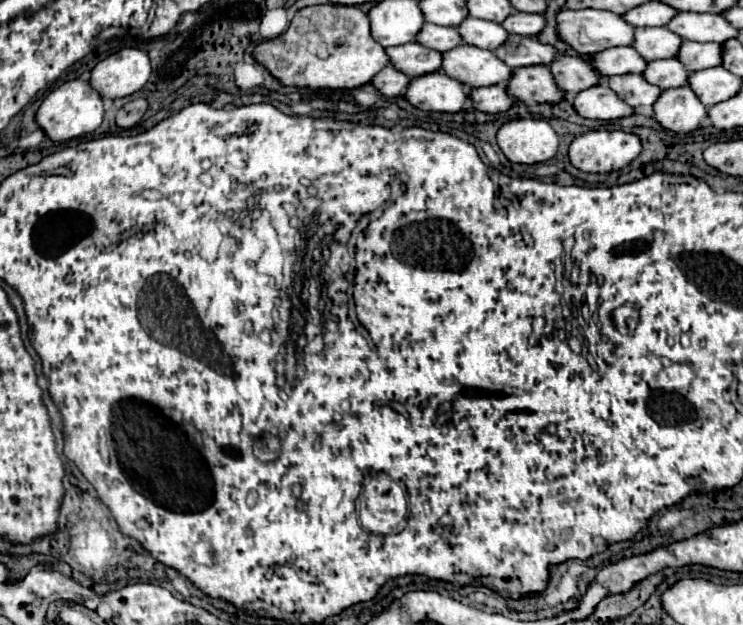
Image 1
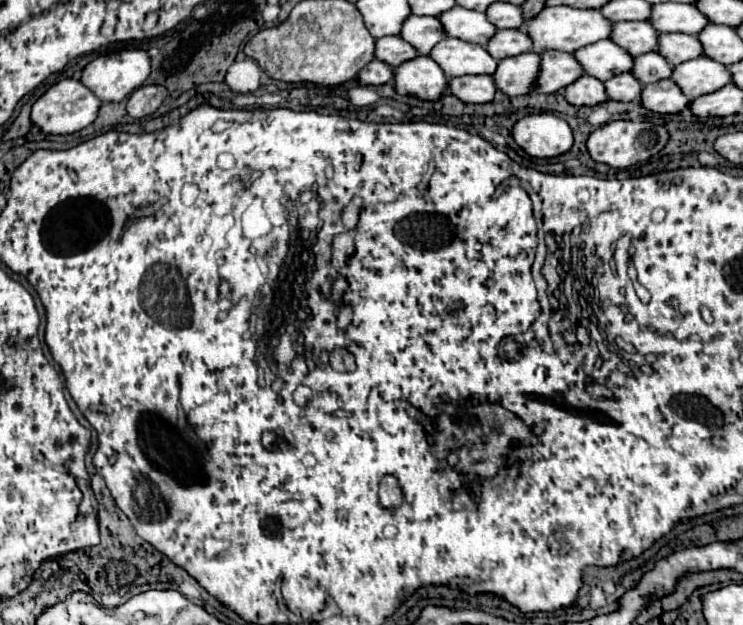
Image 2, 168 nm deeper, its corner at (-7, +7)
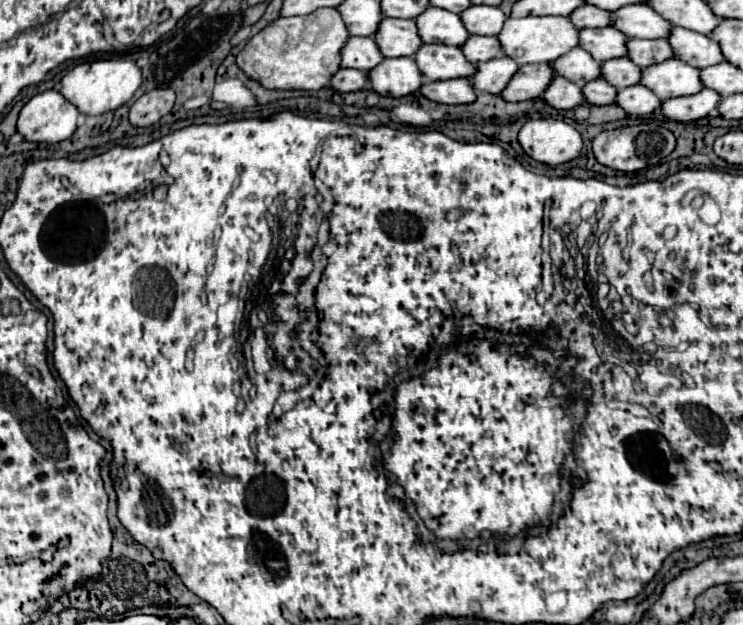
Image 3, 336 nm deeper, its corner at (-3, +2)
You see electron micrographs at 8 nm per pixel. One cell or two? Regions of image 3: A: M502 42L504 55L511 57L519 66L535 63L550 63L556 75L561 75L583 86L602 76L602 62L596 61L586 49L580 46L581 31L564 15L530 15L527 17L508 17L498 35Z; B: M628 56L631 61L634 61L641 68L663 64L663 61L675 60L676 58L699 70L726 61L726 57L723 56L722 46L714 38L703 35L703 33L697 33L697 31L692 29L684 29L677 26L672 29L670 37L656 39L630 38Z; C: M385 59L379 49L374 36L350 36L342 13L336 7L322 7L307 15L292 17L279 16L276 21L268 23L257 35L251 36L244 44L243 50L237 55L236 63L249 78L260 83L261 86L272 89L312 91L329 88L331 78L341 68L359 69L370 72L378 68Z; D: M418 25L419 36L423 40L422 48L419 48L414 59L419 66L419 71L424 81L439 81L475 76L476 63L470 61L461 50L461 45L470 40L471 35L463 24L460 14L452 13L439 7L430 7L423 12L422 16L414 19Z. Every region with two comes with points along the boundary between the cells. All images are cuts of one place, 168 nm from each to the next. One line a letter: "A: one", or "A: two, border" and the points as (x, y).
A: two, border (579, 46), (575, 46), (550, 63)
B: two, border (666, 37), (673, 47), (678, 57)
C: two, border (350, 36), (341, 49), (342, 67)
D: two, border (424, 44), (441, 43), (460, 46)

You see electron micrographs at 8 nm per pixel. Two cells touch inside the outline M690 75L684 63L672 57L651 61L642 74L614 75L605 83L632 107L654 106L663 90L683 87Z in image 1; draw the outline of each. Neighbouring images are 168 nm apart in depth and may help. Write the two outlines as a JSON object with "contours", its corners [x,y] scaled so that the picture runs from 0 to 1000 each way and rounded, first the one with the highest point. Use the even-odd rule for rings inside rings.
{"contours":[[[[911,91],[876,98],[864,117],[872,133],[891,144],[919,139],[926,133],[929,120],[921,101]]],[[[848,117],[826,120],[814,131],[836,158],[851,171],[880,170],[892,144],[872,133],[864,118]]]]}

